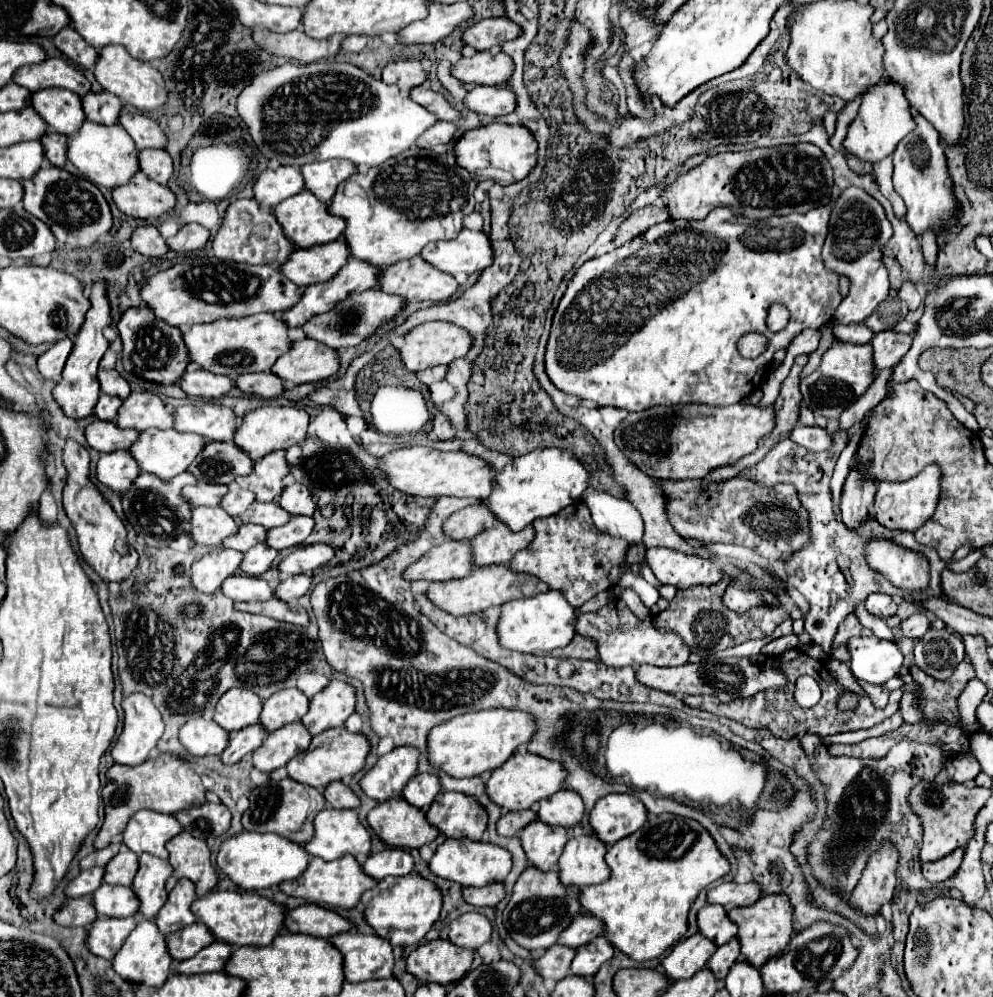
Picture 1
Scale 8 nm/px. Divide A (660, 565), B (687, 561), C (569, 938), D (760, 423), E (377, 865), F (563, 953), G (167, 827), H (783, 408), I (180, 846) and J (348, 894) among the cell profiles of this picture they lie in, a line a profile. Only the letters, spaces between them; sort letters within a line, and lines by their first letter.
A B
C
D
E
F
G
H
I
J

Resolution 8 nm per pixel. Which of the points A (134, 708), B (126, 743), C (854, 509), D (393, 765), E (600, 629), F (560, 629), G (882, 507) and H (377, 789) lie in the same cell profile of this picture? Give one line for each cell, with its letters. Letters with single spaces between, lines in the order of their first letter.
A B
C
D H
E
F
G

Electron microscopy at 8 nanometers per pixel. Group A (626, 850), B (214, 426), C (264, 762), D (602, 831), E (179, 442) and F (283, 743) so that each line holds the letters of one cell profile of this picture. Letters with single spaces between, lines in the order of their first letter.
A
B
C F
D
E

